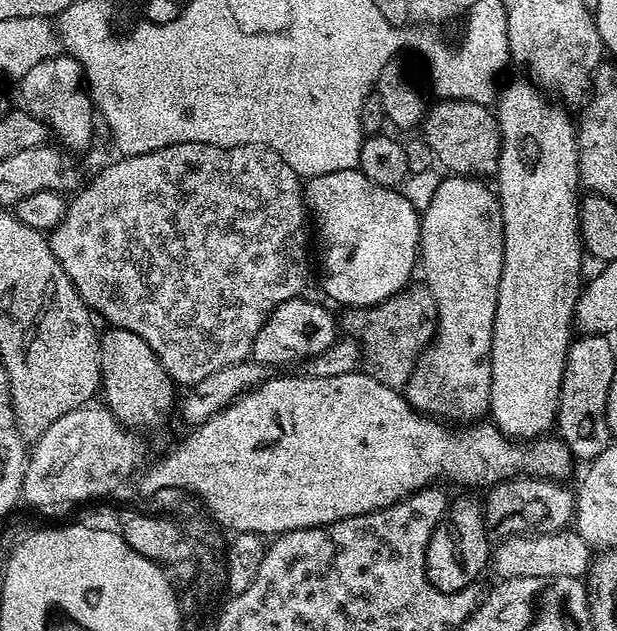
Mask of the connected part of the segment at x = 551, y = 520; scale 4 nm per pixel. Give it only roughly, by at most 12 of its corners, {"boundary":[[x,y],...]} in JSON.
{"boundary":[[509,478],[483,493],[489,537],[563,532],[573,489]]}

